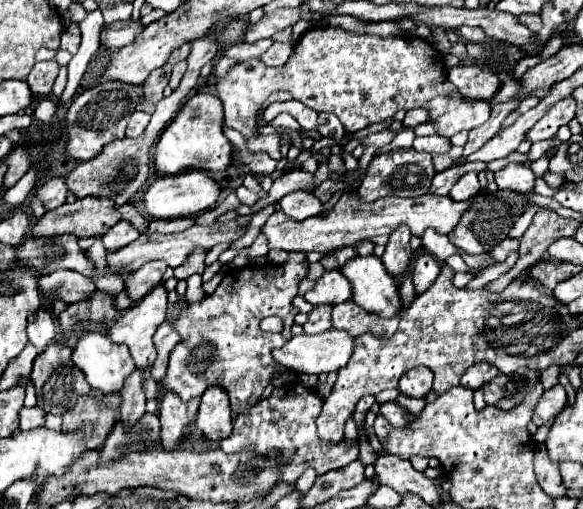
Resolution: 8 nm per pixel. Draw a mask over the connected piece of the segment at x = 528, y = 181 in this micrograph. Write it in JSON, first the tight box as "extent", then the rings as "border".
{"extent":[496,164,534,192],"border":[[[508,164],[504,170],[496,172],[496,184],[498,188],[508,188],[512,192],[530,192],[534,188],[534,172],[530,168],[524,168],[522,164]]]}

